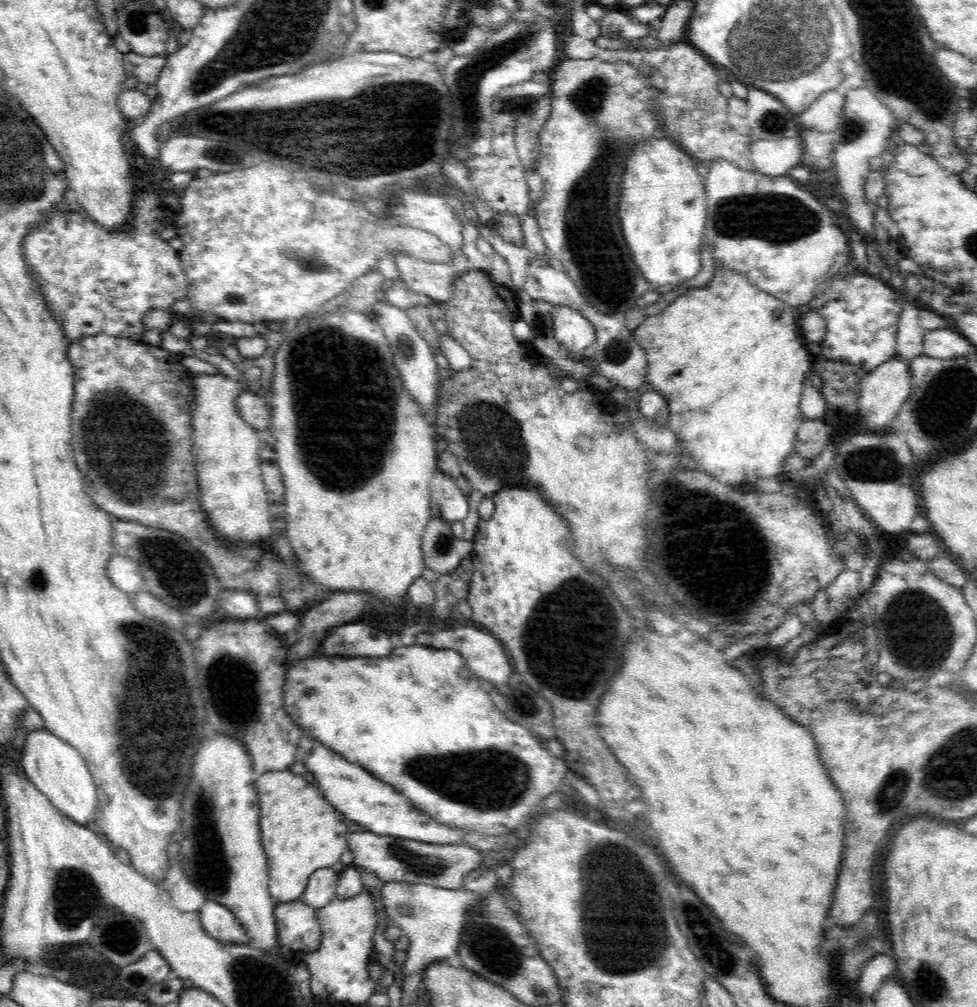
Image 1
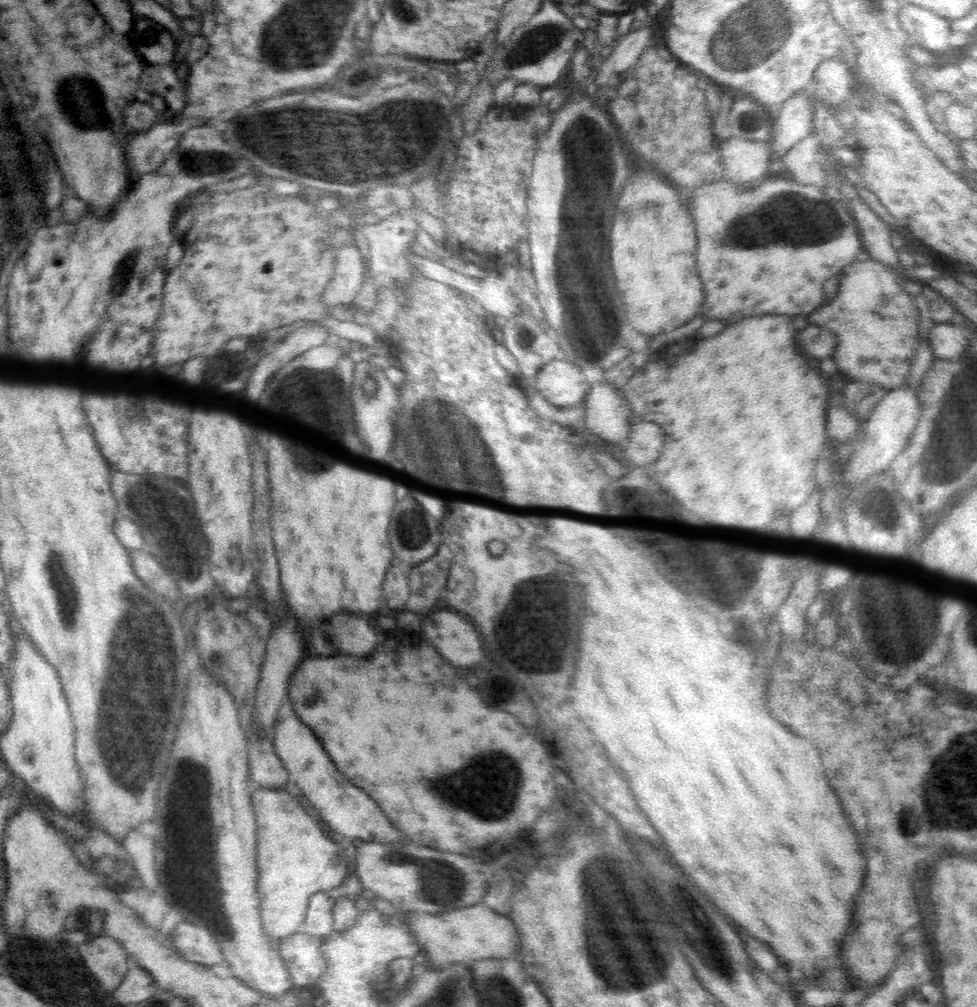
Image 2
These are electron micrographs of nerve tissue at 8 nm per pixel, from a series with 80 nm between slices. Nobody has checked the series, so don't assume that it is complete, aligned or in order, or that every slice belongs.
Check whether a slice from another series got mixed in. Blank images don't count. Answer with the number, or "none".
none

